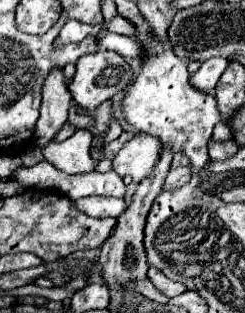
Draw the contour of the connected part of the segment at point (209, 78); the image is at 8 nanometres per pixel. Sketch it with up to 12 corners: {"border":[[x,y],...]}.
{"border":[[208,59],[190,77],[192,87],[212,93],[228,61]]}

